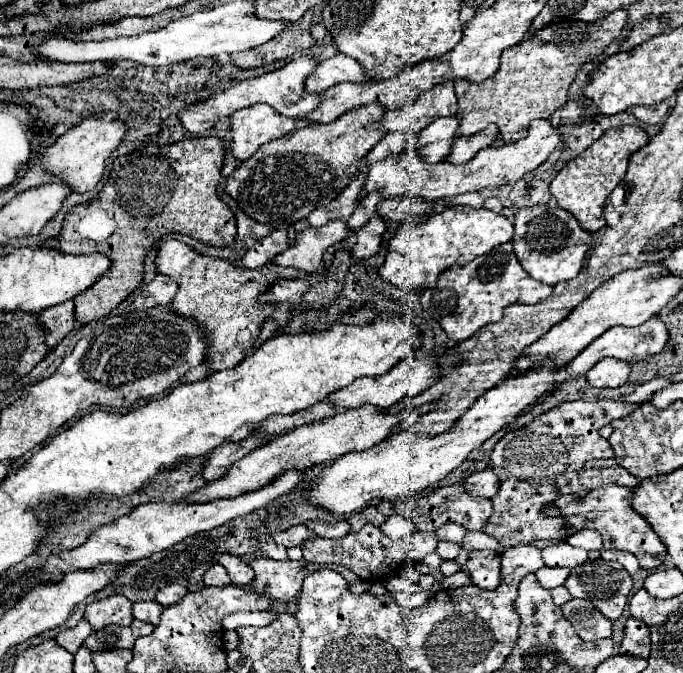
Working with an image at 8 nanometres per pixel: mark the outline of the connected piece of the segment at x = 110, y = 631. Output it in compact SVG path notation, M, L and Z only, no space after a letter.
M132 621L132 625L108 625L104 629L92 631L92 635L84 641L84 647L88 651L112 651L112 649L132 649L136 637L150 635L154 631L152 625L144 621Z

